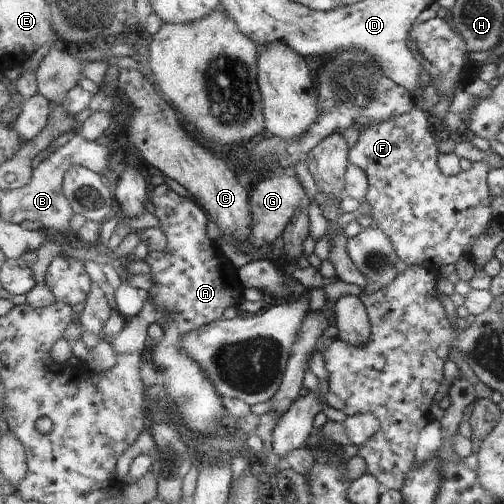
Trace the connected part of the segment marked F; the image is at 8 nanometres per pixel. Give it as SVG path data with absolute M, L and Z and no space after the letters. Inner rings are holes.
M415 105L415 110L407 114L377 126L367 126L367 130L359 133L358 143L350 149L349 160L367 172L370 187L366 198L374 205L373 218L395 244L400 259L407 267L422 265L439 274L443 266L456 264L465 254L470 254L475 240L483 236L491 228L491 222L496 220L491 214L494 196L487 184L487 174L493 168L485 161L477 161L468 171L445 176L437 166L439 137L429 130L429 113Z

